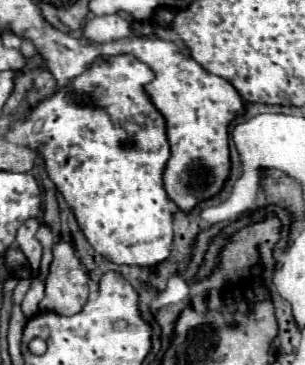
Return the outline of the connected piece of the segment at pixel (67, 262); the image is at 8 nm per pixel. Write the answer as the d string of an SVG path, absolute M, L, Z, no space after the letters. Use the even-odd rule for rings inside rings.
M56 239L54 261L46 277L46 295L40 301L40 311L56 311L58 315L74 315L90 295L88 273L76 257L74 243Z

